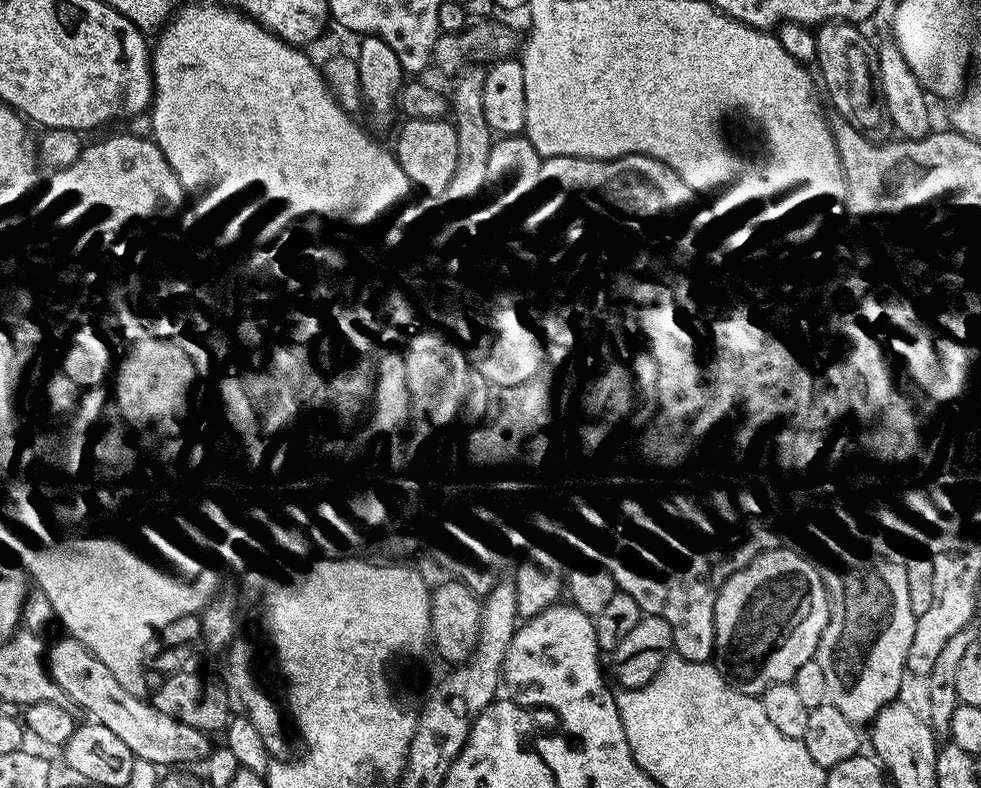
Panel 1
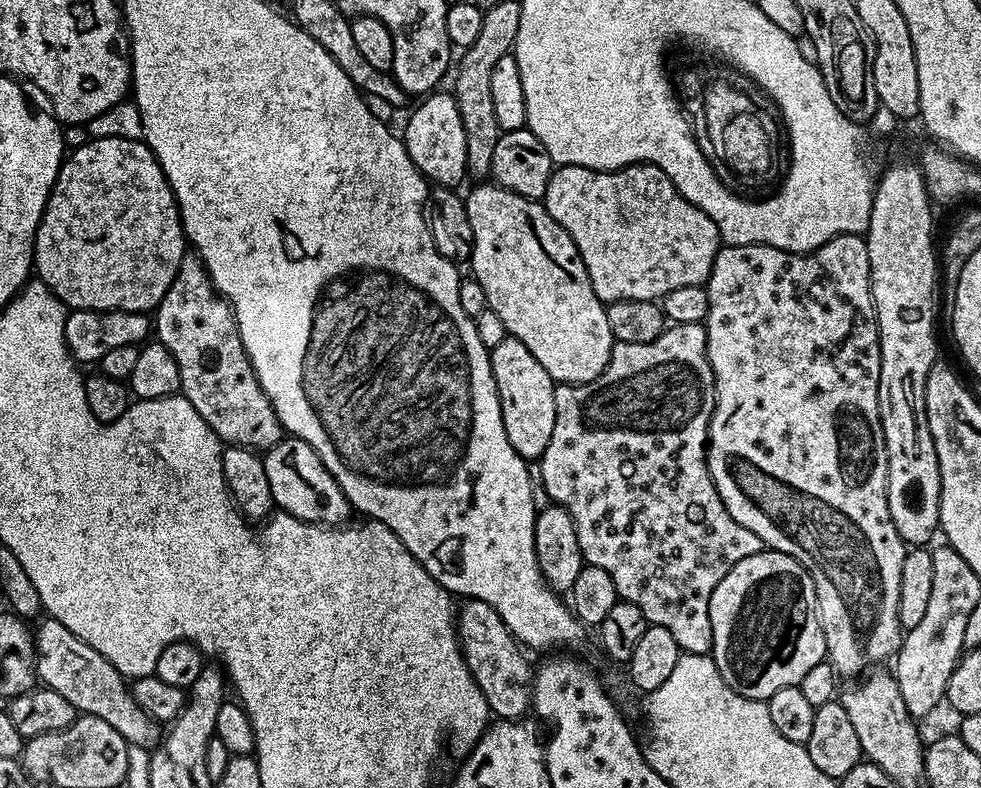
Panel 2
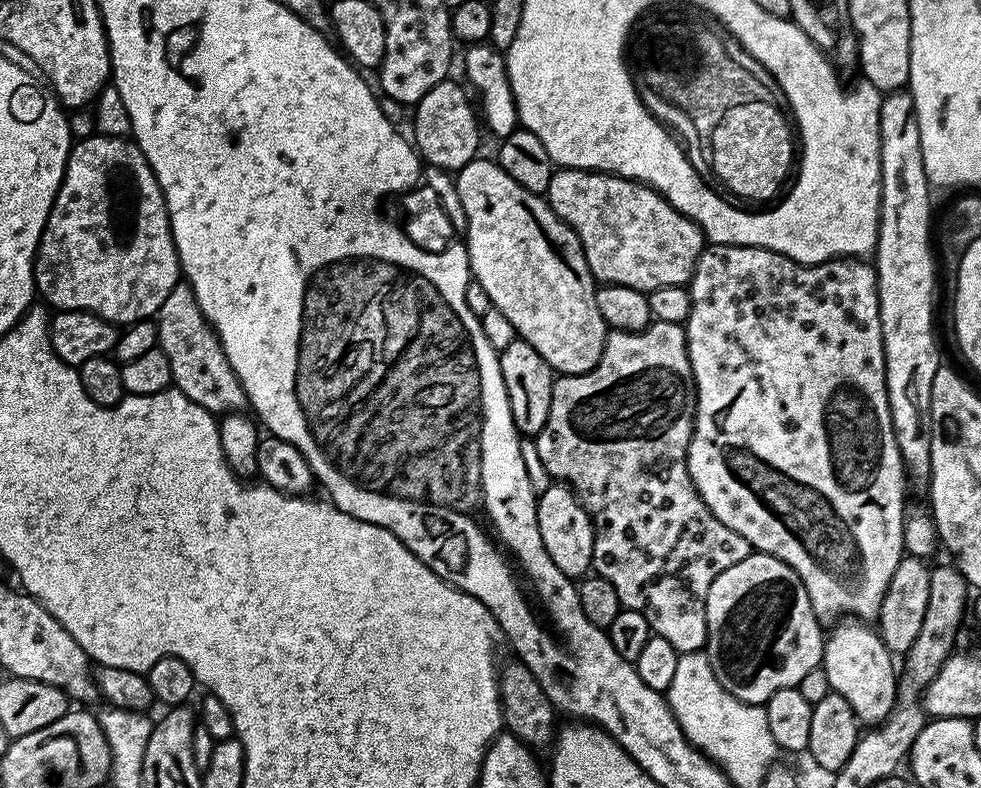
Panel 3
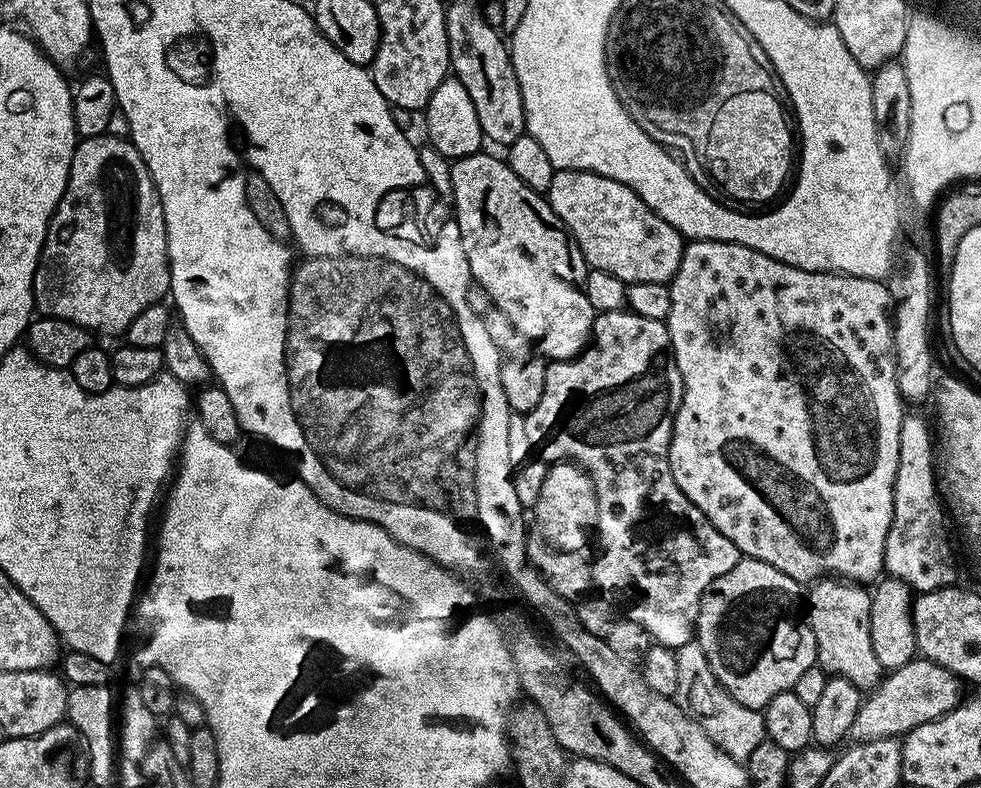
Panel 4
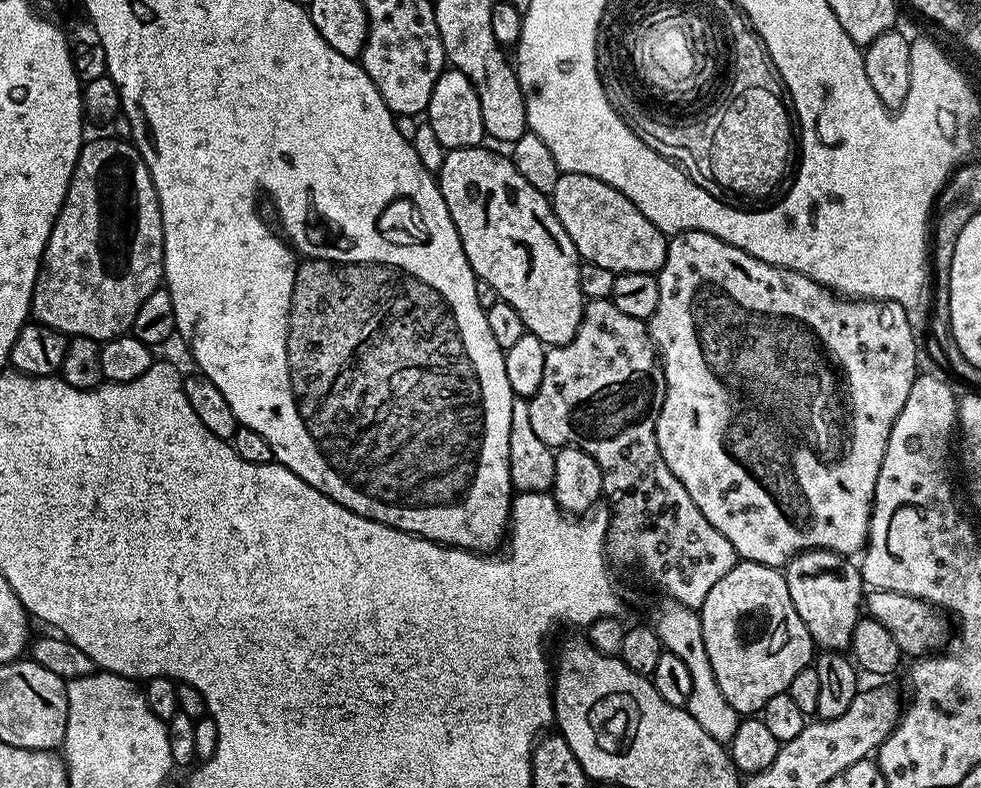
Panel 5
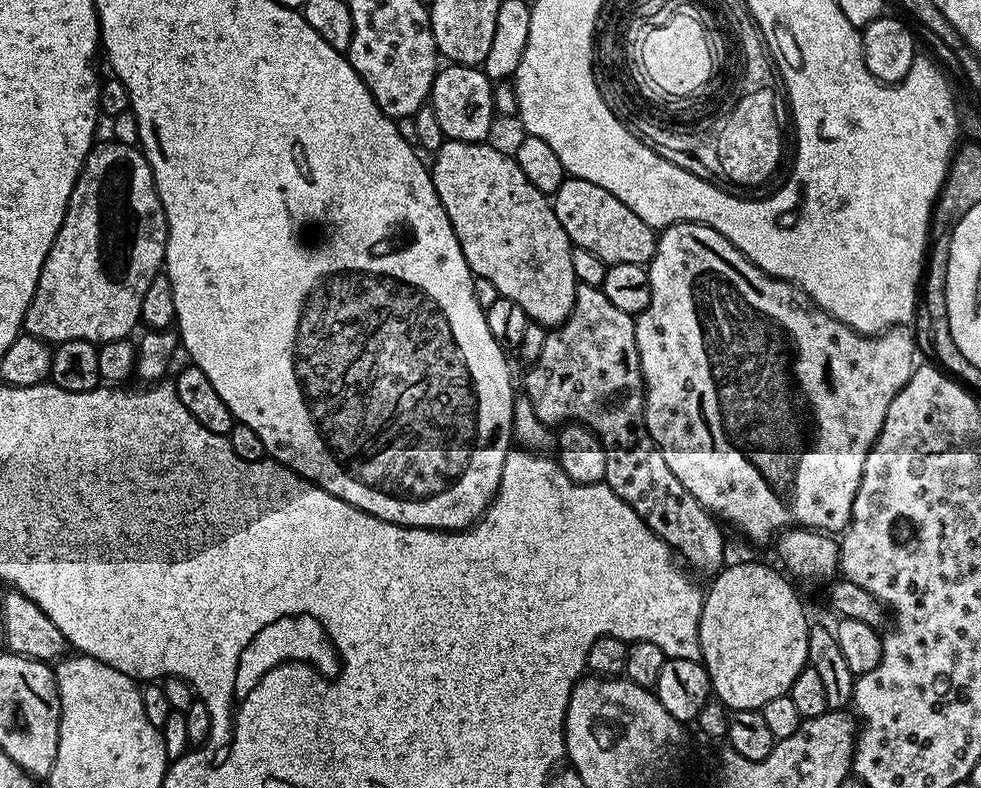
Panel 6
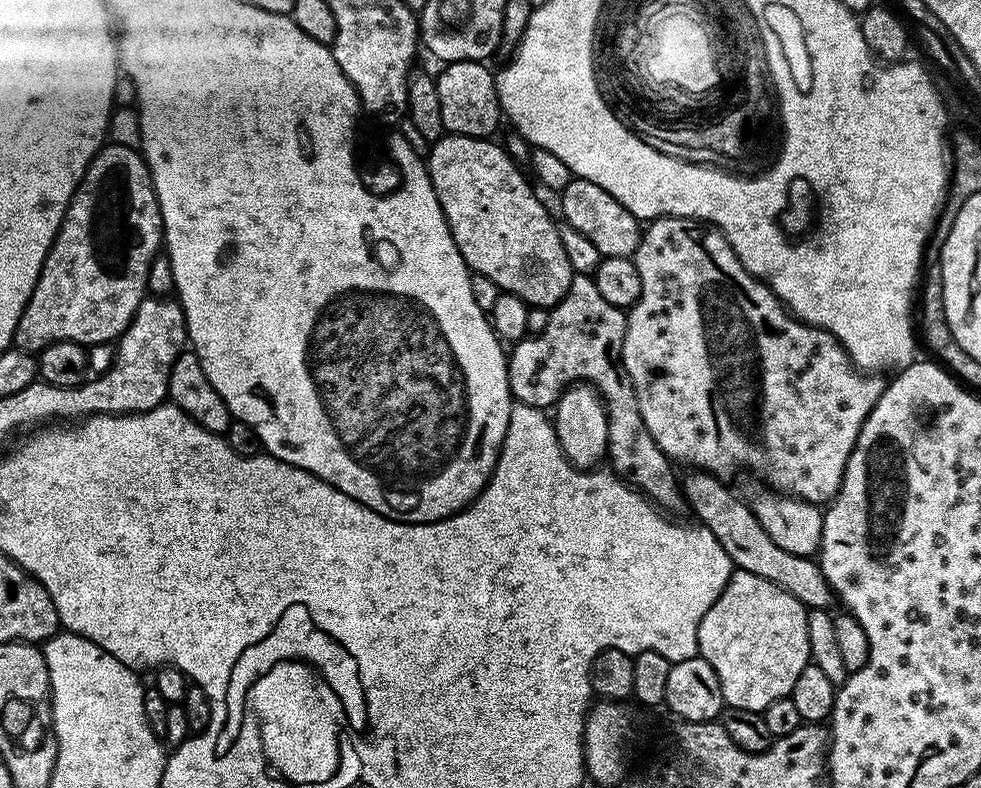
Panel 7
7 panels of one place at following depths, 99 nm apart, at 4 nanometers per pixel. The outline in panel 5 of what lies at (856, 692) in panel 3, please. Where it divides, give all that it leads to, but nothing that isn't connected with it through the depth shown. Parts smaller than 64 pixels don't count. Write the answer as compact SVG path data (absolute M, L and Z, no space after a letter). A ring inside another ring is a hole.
M811 548L789 560L783 573L790 590L790 602L794 602L794 610L798 610L798 618L802 618L813 645L829 652L847 649L854 626L862 619L862 605L866 600L866 585L859 567L837 552Z

